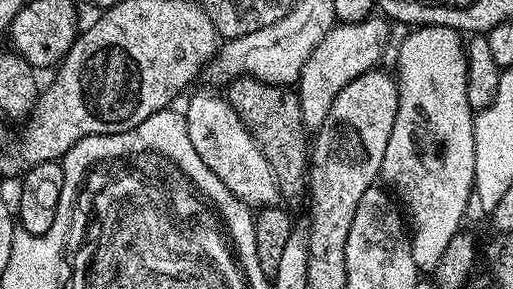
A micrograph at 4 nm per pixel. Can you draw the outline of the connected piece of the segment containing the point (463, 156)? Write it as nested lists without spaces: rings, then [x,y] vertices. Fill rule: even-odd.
[[[418,26],[410,31],[402,40],[401,51],[397,54],[395,77],[399,108],[395,128],[391,128],[391,140],[387,140],[379,178],[390,191],[395,192],[403,206],[405,201],[415,264],[418,271],[431,272],[439,264],[439,256],[443,256],[447,244],[451,244],[451,236],[462,229],[464,222],[461,221],[467,218],[469,199],[475,194],[475,111],[467,100],[469,59],[462,35],[451,26]]]

